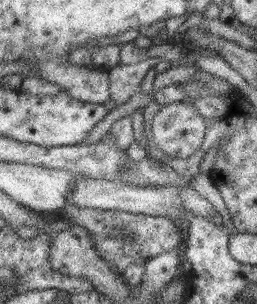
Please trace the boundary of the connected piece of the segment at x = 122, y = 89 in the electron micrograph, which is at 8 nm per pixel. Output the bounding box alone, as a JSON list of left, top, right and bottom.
[106,57,159,105]

